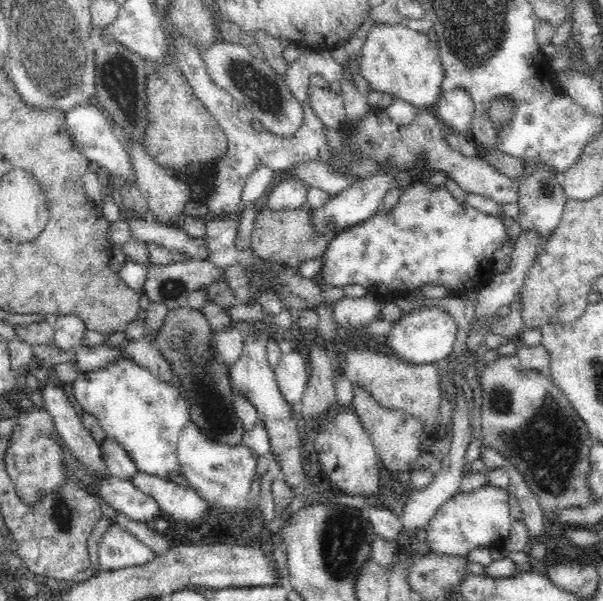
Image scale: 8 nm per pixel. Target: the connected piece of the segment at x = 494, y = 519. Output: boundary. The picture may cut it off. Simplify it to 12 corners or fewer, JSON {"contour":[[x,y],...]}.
{"contour":[[487,484],[445,500],[427,547],[463,558],[502,546],[509,490]]}

